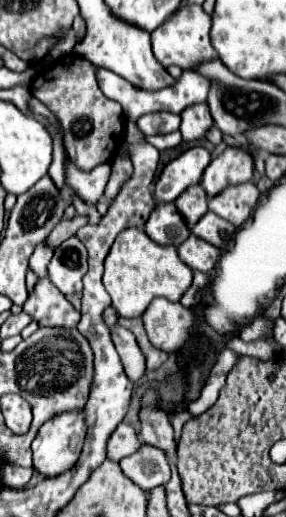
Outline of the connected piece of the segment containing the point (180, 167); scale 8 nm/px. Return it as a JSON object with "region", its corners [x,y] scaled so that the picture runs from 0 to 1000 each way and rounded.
{"region":[[[678,282],[629,298],[615,309],[601,309],[559,337],[538,379],[552,391],[608,391],[657,360],[678,360],[699,352],[713,325],[734,317],[741,302],[720,286]]]}

